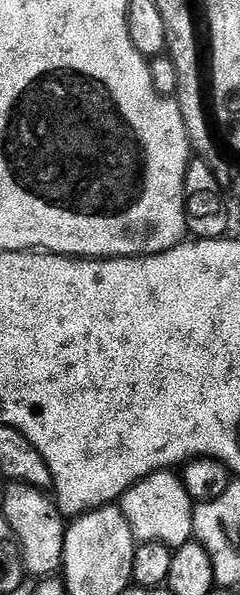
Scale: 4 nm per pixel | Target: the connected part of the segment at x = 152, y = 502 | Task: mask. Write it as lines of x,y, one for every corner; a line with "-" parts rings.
161,469
137,481
119,500
118,506
126,521
130,521
137,544
165,543
175,549
193,542
194,500
183,487
179,476
171,470

